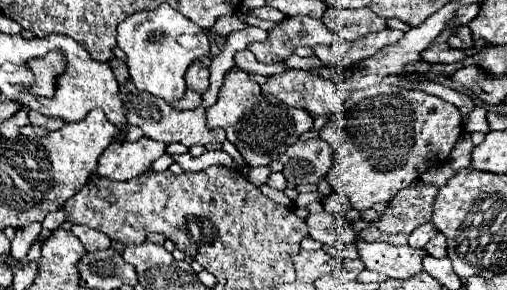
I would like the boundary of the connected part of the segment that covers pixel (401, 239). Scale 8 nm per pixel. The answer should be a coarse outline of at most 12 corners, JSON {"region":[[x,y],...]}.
{"region":[[405,186],[365,242],[407,244],[415,228],[431,222],[437,186]]}

